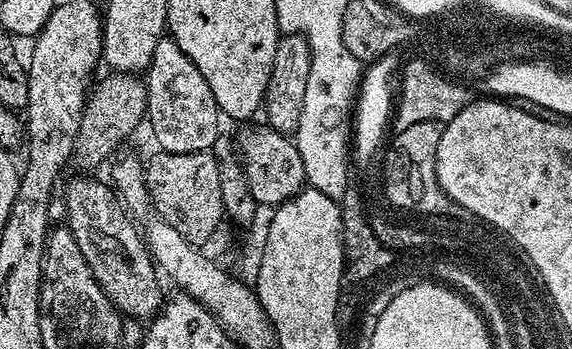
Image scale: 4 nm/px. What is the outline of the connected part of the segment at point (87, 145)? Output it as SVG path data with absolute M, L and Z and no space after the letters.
M106 73L106 76L103 77L102 80L95 82L93 84L92 90L89 92L88 98L86 100L86 108L84 109L84 113L82 114L82 120L80 121L80 133L76 137L76 145L74 146L74 153L72 156L73 166L78 166L77 170L82 173L94 173L98 166L101 165L102 162L105 161L106 158L109 157L110 154L113 153L114 150L117 149L118 146L121 145L122 142L125 141L126 138L129 137L130 134L133 133L134 130L137 129L138 126L143 126L144 120L146 119L146 85L145 82L137 74L134 73Z

